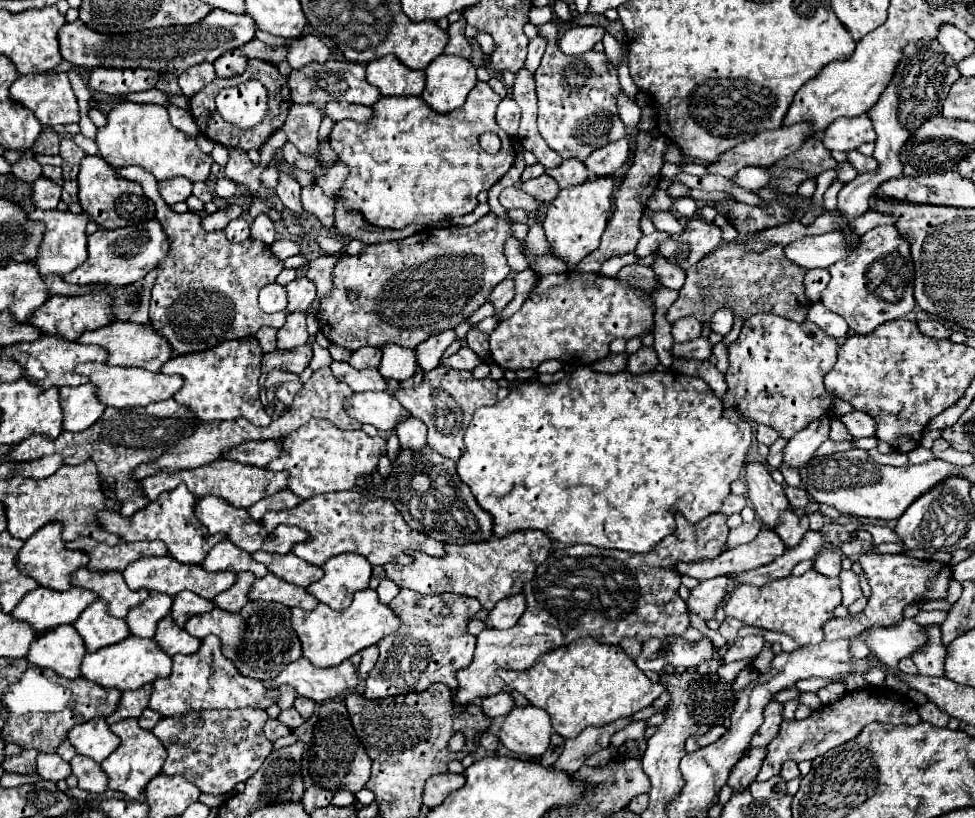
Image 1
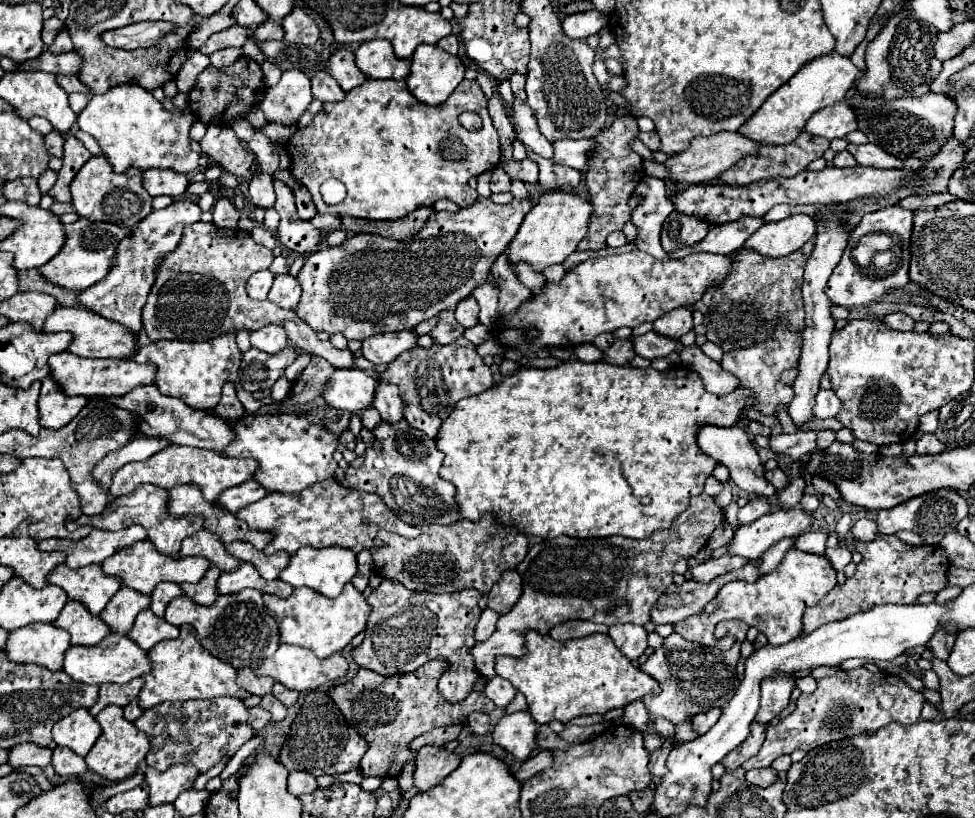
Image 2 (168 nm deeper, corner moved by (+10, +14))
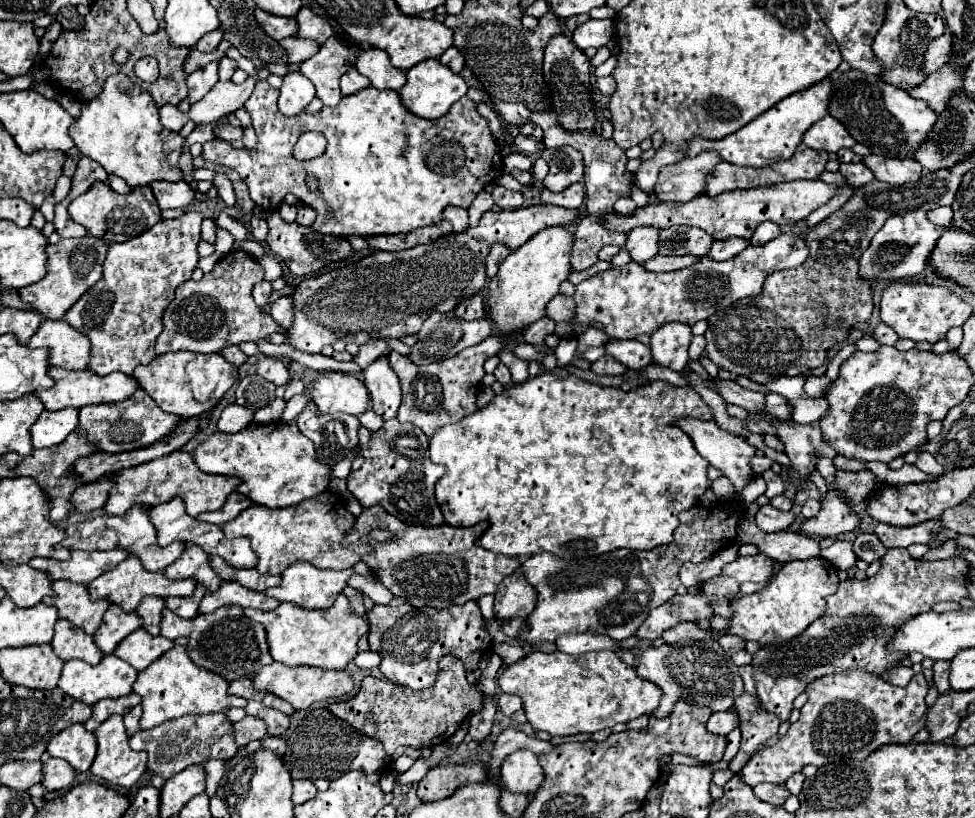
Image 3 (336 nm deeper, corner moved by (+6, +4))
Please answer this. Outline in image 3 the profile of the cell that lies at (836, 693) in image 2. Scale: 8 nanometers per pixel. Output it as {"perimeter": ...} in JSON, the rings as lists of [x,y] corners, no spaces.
{"perimeter":[[[848,670],[840,674],[828,674],[814,680],[806,688],[808,702],[800,710],[800,718],[790,730],[772,746],[756,752],[744,766],[742,780],[748,786],[760,782],[784,784],[794,772],[800,772],[806,764],[824,766],[840,760],[864,760],[876,748],[900,742],[908,744],[918,730],[926,726],[928,706],[924,698],[928,694],[928,682],[924,674],[914,674],[908,686],[900,688],[884,682],[870,672]]]}

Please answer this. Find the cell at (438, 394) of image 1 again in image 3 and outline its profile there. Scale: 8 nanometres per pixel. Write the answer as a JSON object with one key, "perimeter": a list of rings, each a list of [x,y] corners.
{"perimeter":[[[500,332],[488,336],[480,344],[466,348],[464,352],[448,358],[448,360],[436,360],[432,364],[414,364],[408,360],[408,356],[390,352],[390,368],[398,374],[402,384],[402,404],[398,410],[400,422],[412,422],[416,424],[428,438],[442,426],[454,424],[462,420],[468,414],[474,414],[476,408],[476,394],[480,390],[480,382],[486,376],[484,362],[490,356],[496,356],[508,342],[500,336]]]}

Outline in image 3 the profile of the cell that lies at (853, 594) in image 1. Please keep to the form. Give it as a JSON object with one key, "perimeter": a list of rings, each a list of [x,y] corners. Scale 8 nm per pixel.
{"perimeter":[[[836,542],[830,548],[824,548],[822,558],[826,558],[838,570],[850,570],[856,564],[856,556],[852,552],[852,542]]]}

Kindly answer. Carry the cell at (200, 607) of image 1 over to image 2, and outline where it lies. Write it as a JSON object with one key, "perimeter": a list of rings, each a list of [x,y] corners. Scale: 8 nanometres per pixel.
{"perimeter":[[[160,582],[154,592],[150,594],[152,598],[152,604],[150,604],[150,610],[156,614],[156,616],[162,616],[164,610],[166,610],[166,604],[176,598],[176,596],[182,596],[182,590],[180,586],[176,586],[174,582]]]}

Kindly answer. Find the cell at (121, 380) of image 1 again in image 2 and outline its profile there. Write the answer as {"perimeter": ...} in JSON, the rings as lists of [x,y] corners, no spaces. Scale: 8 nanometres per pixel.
{"perimeter":[[[60,352],[48,360],[50,378],[64,390],[68,396],[124,396],[132,388],[142,384],[152,384],[156,376],[156,368],[152,364],[136,364],[134,360],[90,360],[76,358],[74,354]]]}

